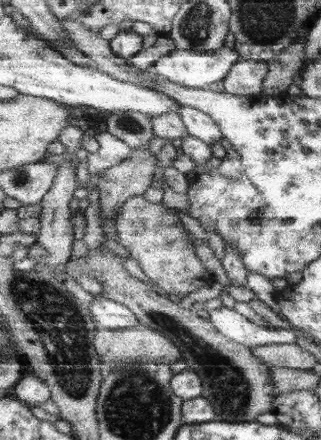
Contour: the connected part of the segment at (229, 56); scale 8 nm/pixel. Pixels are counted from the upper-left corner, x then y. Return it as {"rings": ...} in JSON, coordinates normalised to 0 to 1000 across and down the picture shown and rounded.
{"rings":[[[695,105],[670,116],[551,114],[498,130],[477,148],[483,164],[526,184],[611,202],[695,184],[751,125],[732,109]]]}

